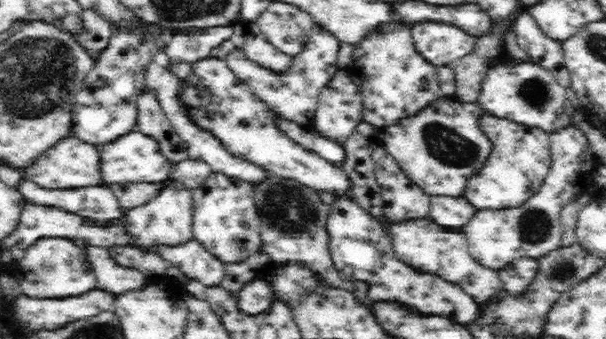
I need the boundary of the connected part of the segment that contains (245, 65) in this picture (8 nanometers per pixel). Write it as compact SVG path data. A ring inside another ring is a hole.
M314 25L310 38L300 54L294 57L292 72L272 72L258 66L240 48L235 48L226 56L226 64L250 90L275 114L286 120L292 120L303 126L310 125L315 109L318 108L318 99L323 88L334 78L340 70L338 66L338 52L341 43L322 25Z

